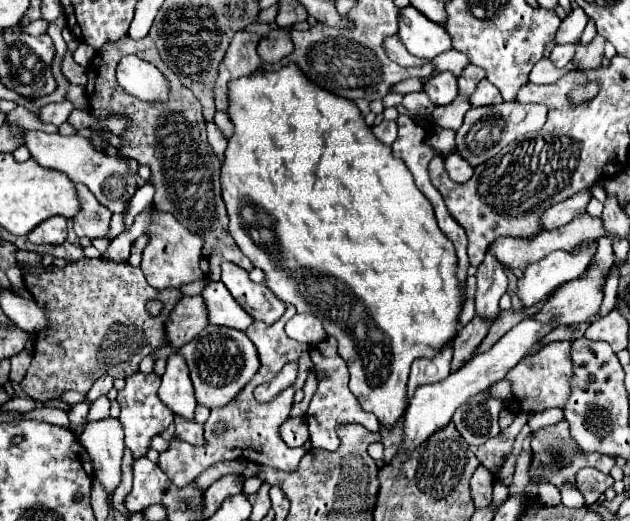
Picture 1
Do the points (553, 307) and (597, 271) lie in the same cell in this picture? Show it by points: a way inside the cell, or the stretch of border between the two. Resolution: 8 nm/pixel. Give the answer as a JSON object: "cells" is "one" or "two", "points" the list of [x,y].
{"cells":"one","points":[[579,293]]}

